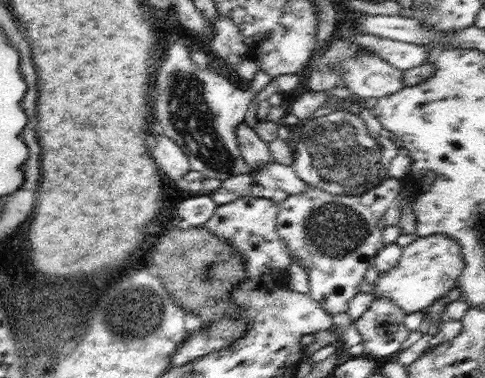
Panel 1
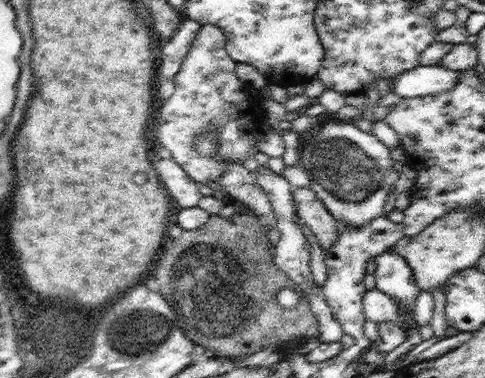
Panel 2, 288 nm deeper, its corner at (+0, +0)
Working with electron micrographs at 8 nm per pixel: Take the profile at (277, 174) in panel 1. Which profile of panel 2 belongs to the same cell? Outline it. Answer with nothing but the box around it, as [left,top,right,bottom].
[293,186,339,248]

